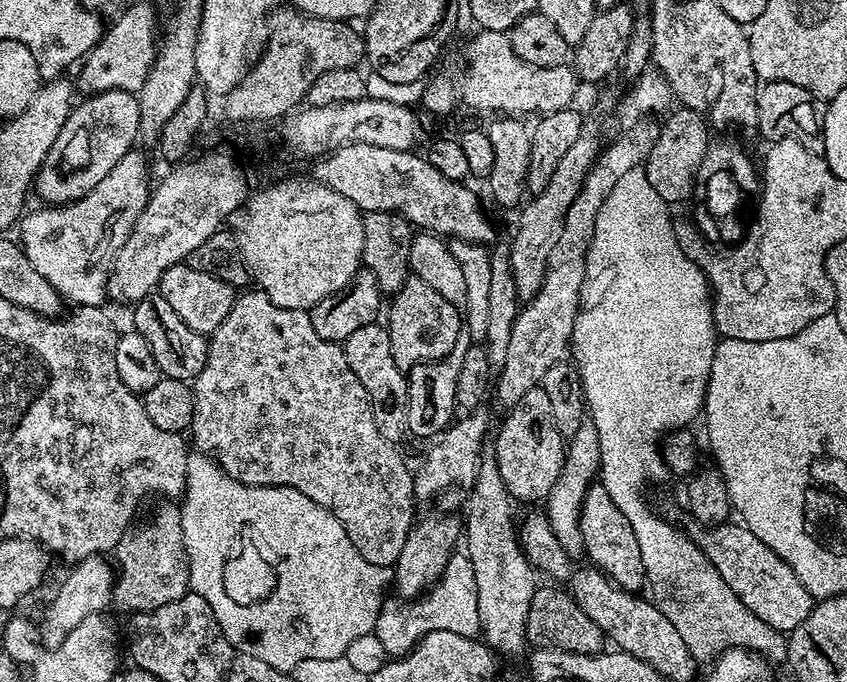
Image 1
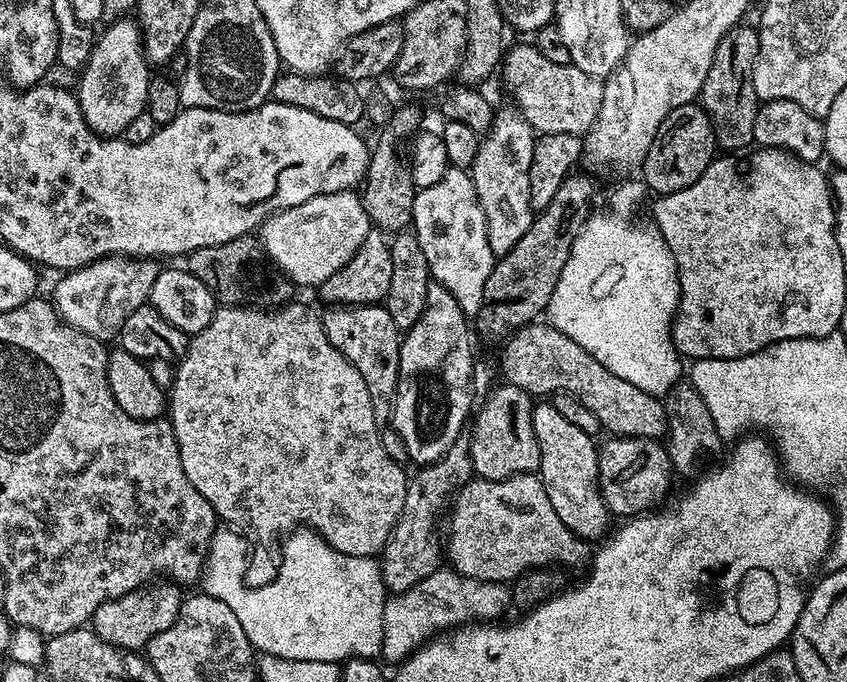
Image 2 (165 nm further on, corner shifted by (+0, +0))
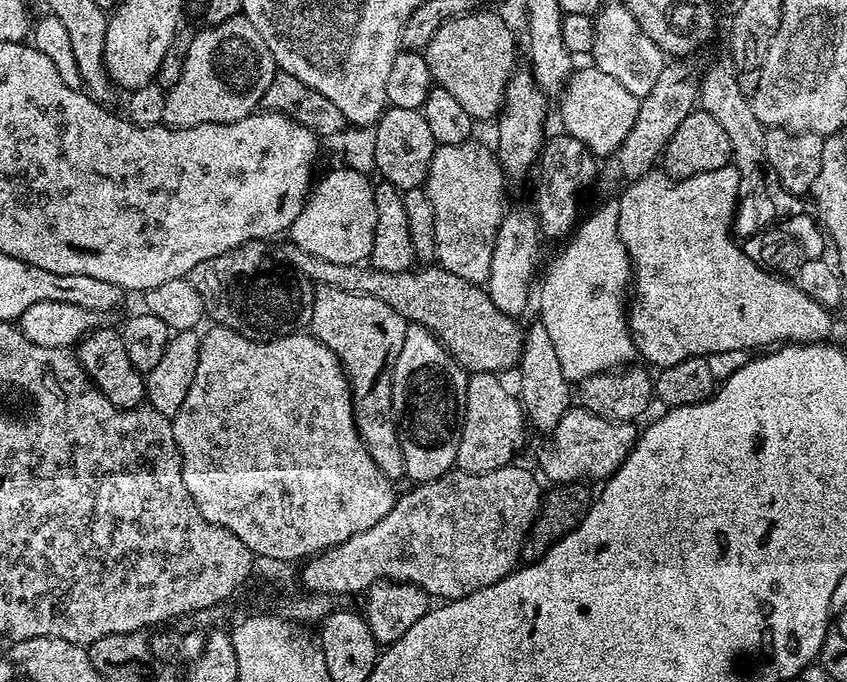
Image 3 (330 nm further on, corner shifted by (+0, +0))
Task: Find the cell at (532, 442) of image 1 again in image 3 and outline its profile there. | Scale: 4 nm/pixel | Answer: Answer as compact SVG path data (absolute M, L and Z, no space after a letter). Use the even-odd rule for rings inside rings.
M473 372L468 378L464 425L458 442L456 468L462 472L489 472L509 467L516 451L524 444L526 417L523 407L512 392L494 372Z

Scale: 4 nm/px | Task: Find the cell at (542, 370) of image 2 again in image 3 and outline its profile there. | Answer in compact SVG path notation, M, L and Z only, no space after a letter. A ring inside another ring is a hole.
M289 243L287 247L283 259L305 281L334 290L346 290L346 294L362 294L378 298L378 302L386 302L386 306L398 310L398 314L402 314L405 320L430 329L465 372L504 374L507 368L515 369L519 365L525 329L522 324L520 328L521 321L517 317L498 310L481 285L466 282L466 278L458 278L458 274L450 274L450 270L439 266L387 272L360 264L326 262L326 258L314 258L314 254L306 254L306 250L294 243Z

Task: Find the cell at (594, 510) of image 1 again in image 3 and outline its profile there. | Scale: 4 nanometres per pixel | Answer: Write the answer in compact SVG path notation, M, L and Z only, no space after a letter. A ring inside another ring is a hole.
M533 322L527 325L524 333L524 347L520 350L520 363L518 373L520 372L520 392L518 388L518 399L523 407L527 423L532 424L540 432L551 433L557 426L561 418L568 413L569 408L574 404L574 388L562 374L562 366L558 362L558 354L554 351L554 342L550 342L550 334L546 331L546 326L539 322Z

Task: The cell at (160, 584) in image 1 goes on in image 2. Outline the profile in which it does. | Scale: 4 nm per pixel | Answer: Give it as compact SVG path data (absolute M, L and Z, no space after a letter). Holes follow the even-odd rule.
M152 582L134 592L127 592L124 596L100 604L92 615L90 627L107 644L113 644L125 653L133 654L139 648L140 651L147 649L149 642L162 634L162 630L170 630L170 626L174 626L174 618L178 618L180 613L181 599L181 589L175 583Z

